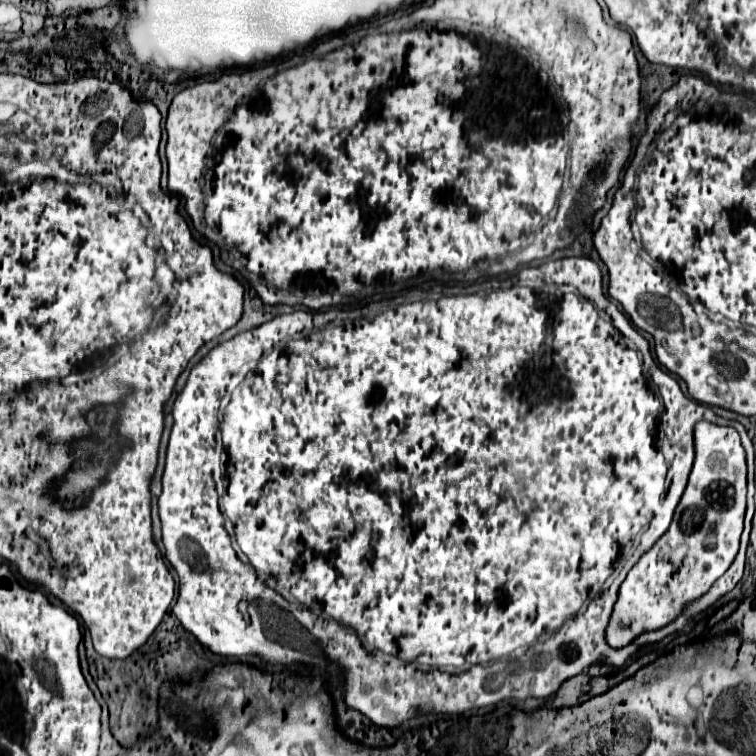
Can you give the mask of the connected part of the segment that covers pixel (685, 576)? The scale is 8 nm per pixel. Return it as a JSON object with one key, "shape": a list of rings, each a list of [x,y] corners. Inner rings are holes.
{"shape":[[[699,422],[695,426],[695,464],[689,484],[677,504],[669,530],[639,558],[621,584],[619,600],[607,628],[609,646],[623,648],[641,632],[669,624],[679,616],[687,602],[705,594],[711,584],[725,574],[739,550],[743,532],[747,496],[745,478],[745,450],[739,434],[729,426]],[[675,546],[687,546],[687,554],[677,568],[669,562],[669,554]]]}

